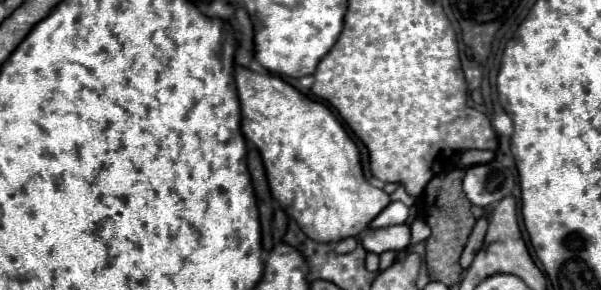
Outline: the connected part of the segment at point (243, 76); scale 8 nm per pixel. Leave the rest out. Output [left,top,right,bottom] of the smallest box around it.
[233,66,391,242]

